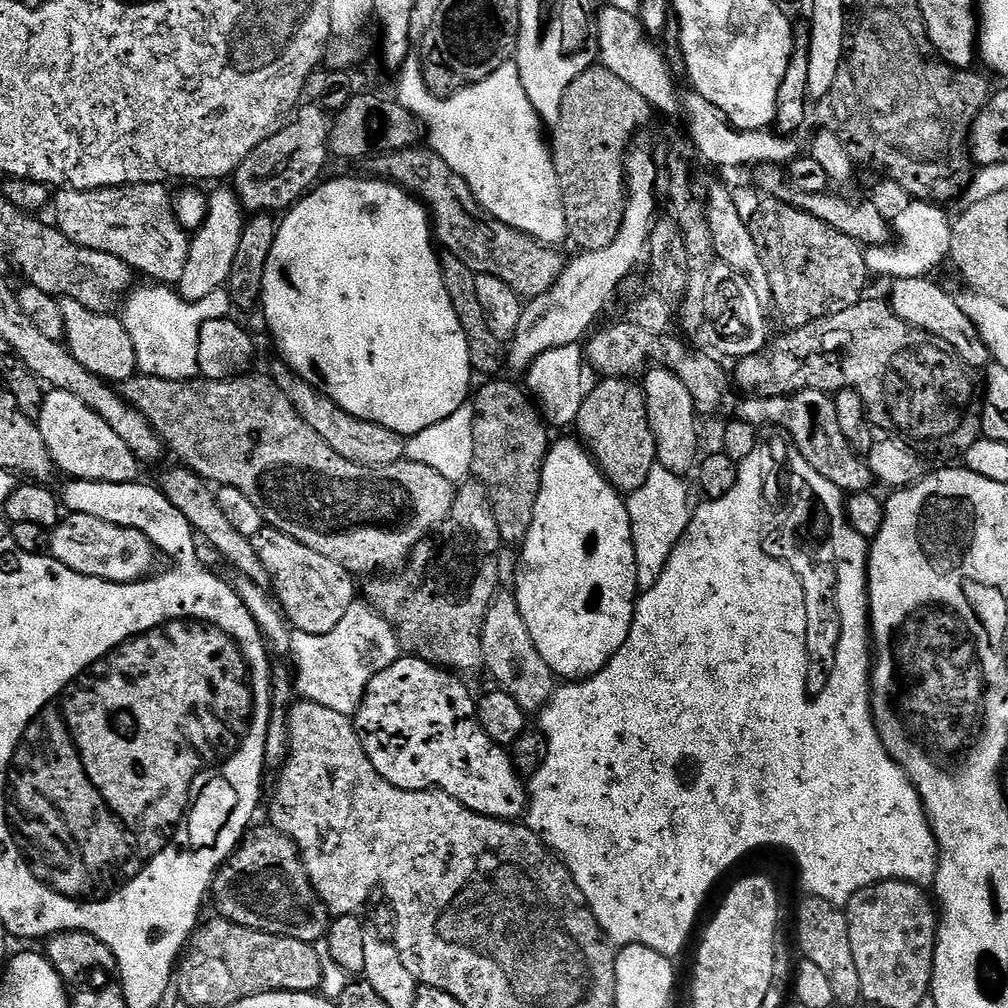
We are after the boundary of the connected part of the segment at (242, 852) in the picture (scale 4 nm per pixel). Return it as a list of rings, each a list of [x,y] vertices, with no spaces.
[[[249,827],[235,852],[216,872],[210,889],[211,903],[216,903],[223,919],[238,926],[316,945],[327,937],[330,913],[312,889],[300,851],[282,830],[256,827]]]

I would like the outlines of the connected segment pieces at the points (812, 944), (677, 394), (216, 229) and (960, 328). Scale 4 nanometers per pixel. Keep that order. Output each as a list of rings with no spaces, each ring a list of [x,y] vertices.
[[[808,896],[796,912],[796,940],[800,943],[803,959],[814,962],[824,971],[834,990],[836,1004],[861,1003],[862,982],[858,979],[858,966],[854,962],[854,950],[850,950],[850,930],[847,915],[837,905],[817,896]]]
[[[654,366],[647,369],[645,374],[646,376],[644,380],[641,379],[640,385],[643,390],[643,400],[646,402],[647,422],[650,424],[651,434],[654,435],[657,465],[670,470],[671,473],[684,476],[688,470],[690,472],[695,467],[699,457],[698,430],[696,428],[698,413],[693,406],[693,398],[686,386],[682,385],[681,380],[668,369]]]
[[[216,186],[208,196],[208,213],[199,229],[191,233],[188,241],[188,257],[186,270],[182,270],[182,278],[178,291],[183,300],[197,300],[206,294],[214,294],[214,290],[224,288],[230,278],[230,270],[234,256],[238,251],[239,239],[242,238],[246,223],[246,213],[240,206],[231,187]]]
[[[919,276],[895,281],[892,285],[890,303],[894,314],[898,314],[898,318],[902,318],[902,322],[906,322],[912,328],[930,333],[933,338],[951,349],[965,369],[987,369],[990,363],[988,347],[986,342],[982,342],[974,322],[970,322],[970,318],[966,318],[966,314],[962,314],[959,301],[951,296],[942,285],[935,284],[932,278]]]

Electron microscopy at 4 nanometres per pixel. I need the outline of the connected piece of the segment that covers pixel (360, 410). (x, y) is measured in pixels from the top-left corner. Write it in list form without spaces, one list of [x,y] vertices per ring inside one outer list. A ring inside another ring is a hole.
[[[340,176],[337,180],[328,181],[325,179],[283,213],[284,221],[279,221],[273,249],[266,262],[258,304],[260,308],[264,307],[264,320],[280,347],[279,355],[292,371],[297,372],[307,384],[313,384],[323,395],[330,397],[342,410],[354,414],[354,418],[386,426],[386,430],[394,430],[399,436],[407,438],[426,430],[426,426],[434,426],[434,422],[450,418],[454,410],[465,407],[464,395],[469,395],[468,383],[474,379],[474,373],[468,339],[458,322],[458,314],[454,314],[450,294],[446,294],[446,282],[442,282],[440,256],[434,243],[434,229],[428,209],[400,185],[383,178],[371,179],[359,180],[356,176]]]

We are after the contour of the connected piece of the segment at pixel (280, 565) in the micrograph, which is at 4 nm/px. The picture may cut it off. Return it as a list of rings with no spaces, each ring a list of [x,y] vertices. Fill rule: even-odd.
[[[265,526],[257,536],[251,537],[251,541],[262,566],[266,568],[266,574],[270,576],[274,599],[284,613],[284,619],[295,631],[330,634],[330,630],[346,618],[346,610],[350,610],[358,596],[358,584],[356,588],[353,573],[338,566],[338,562],[330,562],[330,558],[322,558],[318,550],[302,546],[302,542],[282,534],[276,528]]]

